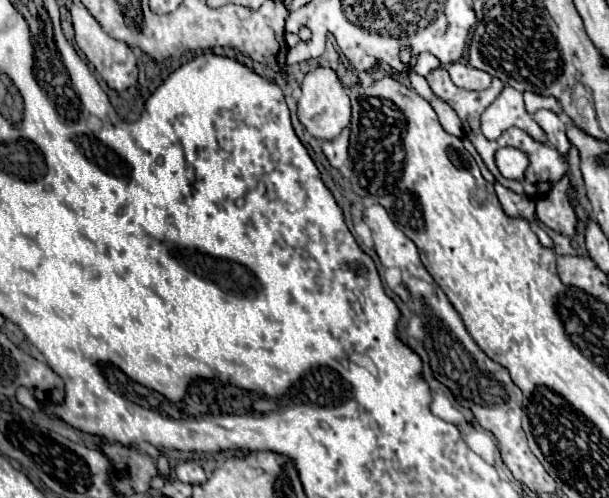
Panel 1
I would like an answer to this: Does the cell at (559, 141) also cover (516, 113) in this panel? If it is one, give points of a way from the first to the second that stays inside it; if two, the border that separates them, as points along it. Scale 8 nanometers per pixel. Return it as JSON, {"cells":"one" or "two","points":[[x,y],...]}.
{"cells":"two","points":[[532,115],[534,121],[536,121],[536,123],[538,123],[538,125],[540,125],[540,127],[544,129],[544,131],[546,132],[549,144]]}

